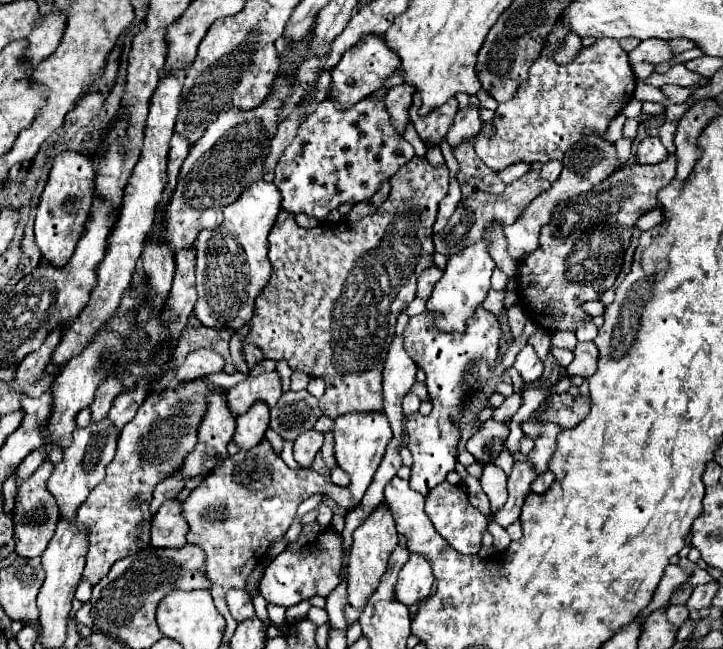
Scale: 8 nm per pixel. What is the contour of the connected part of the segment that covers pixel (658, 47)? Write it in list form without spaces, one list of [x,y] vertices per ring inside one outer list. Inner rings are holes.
[[[658,38],[642,40],[640,46],[628,54],[628,62],[630,64],[636,64],[636,62],[662,64],[662,62],[670,62],[672,58],[674,58],[674,54],[670,52],[668,42],[666,40],[658,40]]]

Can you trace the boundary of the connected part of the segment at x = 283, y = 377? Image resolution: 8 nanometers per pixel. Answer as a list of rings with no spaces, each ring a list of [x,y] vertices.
[[[278,362],[276,366],[276,372],[280,374],[280,384],[282,384],[282,390],[288,392],[290,390],[290,376],[292,376],[292,368],[284,362]]]

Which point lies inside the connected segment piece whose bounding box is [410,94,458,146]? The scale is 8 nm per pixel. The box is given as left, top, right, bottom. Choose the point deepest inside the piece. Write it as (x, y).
(432, 128)

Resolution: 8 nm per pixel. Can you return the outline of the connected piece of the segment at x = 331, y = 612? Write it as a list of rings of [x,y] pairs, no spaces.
[[[342,572],[342,582],[332,590],[332,594],[326,598],[326,612],[328,612],[328,622],[340,630],[346,630],[344,626],[344,604],[346,604],[346,576]]]

